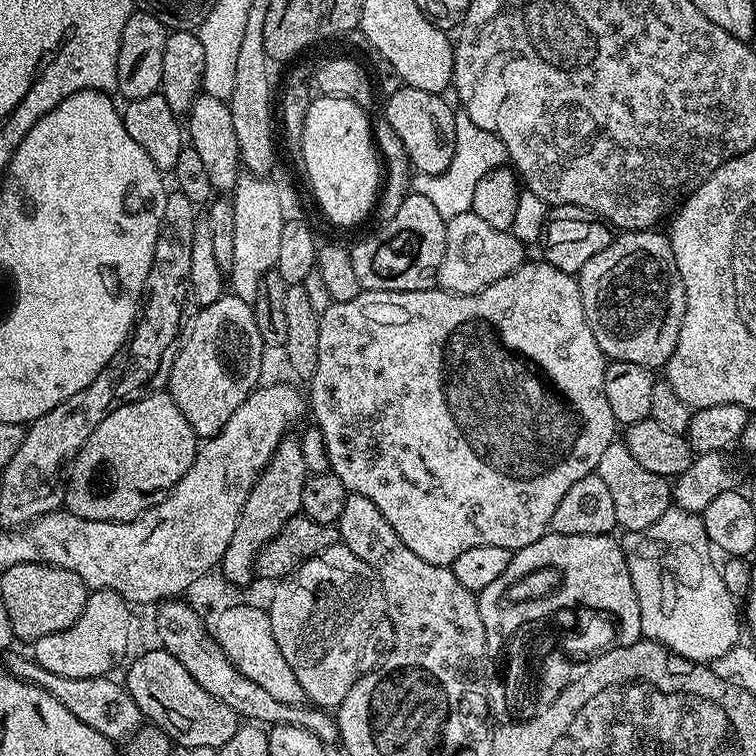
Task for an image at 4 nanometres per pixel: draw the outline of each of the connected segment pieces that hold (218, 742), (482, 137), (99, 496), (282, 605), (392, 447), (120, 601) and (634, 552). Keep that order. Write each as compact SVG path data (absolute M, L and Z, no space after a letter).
M153 646L149 652L142 653L129 666L126 687L141 717L149 725L162 729L173 745L181 744L184 750L194 746L221 748L230 742L230 737L239 730L242 723L241 717L230 710L230 706L218 702L218 698L210 698L210 694L206 694L206 690L202 690L202 686L190 678L186 666L182 666L174 654L159 646Z
M456 112L456 133L454 134L454 158L450 158L450 166L437 176L427 177L423 182L422 191L428 201L438 209L438 214L451 218L472 211L474 202L474 190L486 174L490 174L496 168L503 168L509 163L508 151L495 132L482 130L482 126L474 126L470 122L467 112Z
M157 390L138 402L118 406L118 410L106 414L106 418L98 422L98 430L86 438L76 459L72 461L66 476L63 507L78 518L87 520L136 520L146 509L153 508L162 499L161 494L171 493L172 487L186 474L186 470L190 470L197 447L196 431L190 422L186 422L182 410L178 410L167 391Z
M337 542L298 566L298 570L285 576L275 588L272 605L267 605L266 611L274 642L278 642L278 650L282 650L282 658L286 658L290 670L294 670L294 678L298 678L298 686L302 686L309 705L325 710L339 708L361 671L360 655L366 634L370 634L376 623L386 616L384 591L374 570L370 570L370 566L366 566L366 562L362 562L362 558L358 558L358 554L351 552L345 544Z
M525 262L518 270L506 274L506 278L498 278L498 282L494 282L490 286L486 286L481 292L475 292L474 294L460 296L456 292L446 292L439 287L428 288L424 293L362 290L358 294L358 298L350 298L350 302L332 303L326 311L320 313L318 370L314 370L311 381L307 385L307 388L309 388L308 392L306 388L306 400L310 405L310 416L316 419L313 420L315 427L320 429L324 439L329 469L342 482L342 486L346 486L349 494L362 494L362 498L370 498L370 502L374 502L374 506L378 506L382 518L386 518L386 522L390 522L394 534L398 534L398 538L402 538L402 542L406 542L406 546L410 546L410 550L414 550L414 554L418 554L418 558L423 558L425 562L446 568L454 562L454 558L458 558L458 554L462 554L474 546L502 546L515 550L530 546L530 542L538 542L538 538L542 538L549 531L550 514L554 514L558 502L562 502L562 494L566 494L566 490L570 490L570 486L574 486L574 482L578 482L578 478L593 475L602 454L606 451L606 446L610 446L617 439L618 425L614 414L610 410L610 402L606 402L606 390L604 389L606 357L598 346L598 342L594 342L594 334L590 334L590 326L586 322L586 314L582 310L579 279L575 275L550 266L546 262L539 263Z
M95 589L88 595L86 606L83 607L82 614L74 622L74 626L67 627L66 630L58 631L57 634L48 634L43 638L33 641L31 655L36 664L42 666L52 674L66 678L88 678L100 677L111 673L111 669L121 660L128 648L130 638L130 611L131 607L127 600L113 591Z
M670 507L646 530L624 532L622 543L630 582L634 582L634 594L638 594L638 610L642 610L642 633L647 639L657 640L669 652L693 662L711 662L741 643L742 616L737 601L727 590L717 562L712 561L714 549L697 513Z

